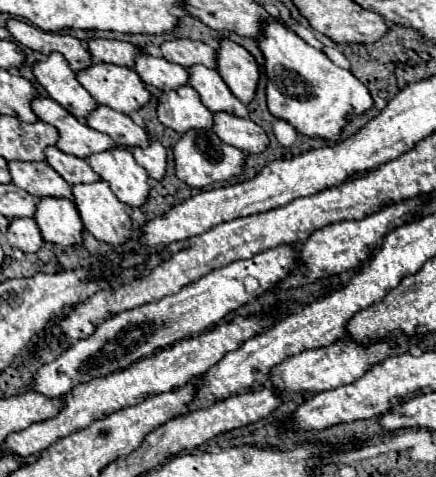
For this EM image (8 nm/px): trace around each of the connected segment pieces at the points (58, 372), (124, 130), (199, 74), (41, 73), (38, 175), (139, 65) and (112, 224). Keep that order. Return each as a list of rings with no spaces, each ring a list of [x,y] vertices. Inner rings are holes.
[[[279,245],[275,249],[257,253],[251,259],[231,261],[231,265],[213,269],[211,273],[185,285],[179,293],[167,295],[157,303],[147,303],[137,309],[119,313],[103,321],[89,339],[73,343],[55,361],[39,367],[31,379],[29,389],[55,399],[59,395],[65,395],[79,383],[105,377],[115,369],[125,369],[141,357],[155,353],[157,349],[165,349],[167,345],[173,345],[183,337],[201,333],[203,329],[217,325],[229,311],[235,311],[269,291],[289,271],[295,269],[297,257],[299,253],[291,245]]]
[[[99,105],[87,119],[87,125],[99,133],[109,135],[117,145],[123,147],[135,147],[135,145],[147,145],[149,137],[143,127],[139,127],[129,115],[113,111],[109,107]]]
[[[195,65],[189,69],[189,85],[199,93],[203,105],[213,111],[225,111],[225,113],[233,113],[237,117],[247,117],[247,105],[241,103],[225,85],[223,77],[219,75],[217,69],[209,69],[205,65]]]
[[[51,53],[47,55],[47,61],[37,61],[33,75],[45,87],[49,97],[63,105],[79,121],[87,119],[87,113],[95,109],[97,101],[83,89],[75,71],[67,65],[67,59],[61,53]]]
[[[11,161],[9,163],[9,171],[11,171],[11,181],[43,199],[43,197],[67,197],[73,201],[71,197],[71,185],[67,185],[67,181],[63,181],[63,177],[59,177],[59,173],[55,169],[51,169],[51,165],[43,163],[27,163],[27,161]]]
[[[143,53],[135,61],[135,71],[147,85],[153,85],[161,91],[173,91],[177,87],[187,85],[187,69],[181,65],[169,63],[163,57],[151,57]]]
[[[105,181],[73,185],[75,207],[85,229],[99,241],[119,247],[131,239],[131,217]]]

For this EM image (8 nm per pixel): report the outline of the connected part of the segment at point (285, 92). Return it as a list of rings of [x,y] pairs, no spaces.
[[[283,23],[263,25],[263,37],[257,41],[265,55],[267,105],[273,117],[283,119],[307,137],[337,141],[343,127],[357,115],[373,107],[367,87],[347,69],[337,67],[325,53],[305,43]]]

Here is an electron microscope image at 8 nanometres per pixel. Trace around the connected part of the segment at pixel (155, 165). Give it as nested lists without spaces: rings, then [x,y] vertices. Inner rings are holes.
[[[151,139],[149,147],[135,147],[133,157],[149,173],[149,177],[153,177],[155,181],[161,181],[165,177],[167,151],[157,139]]]

